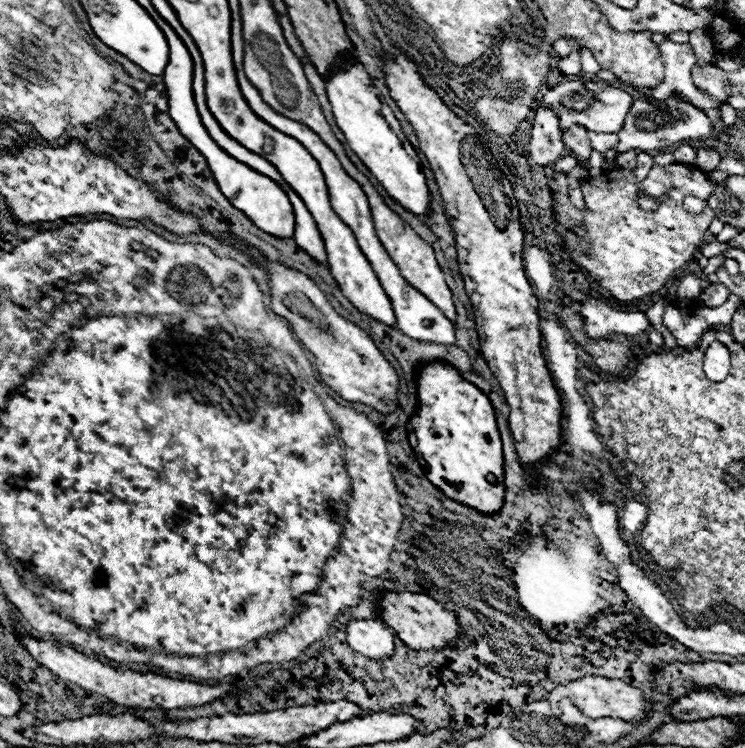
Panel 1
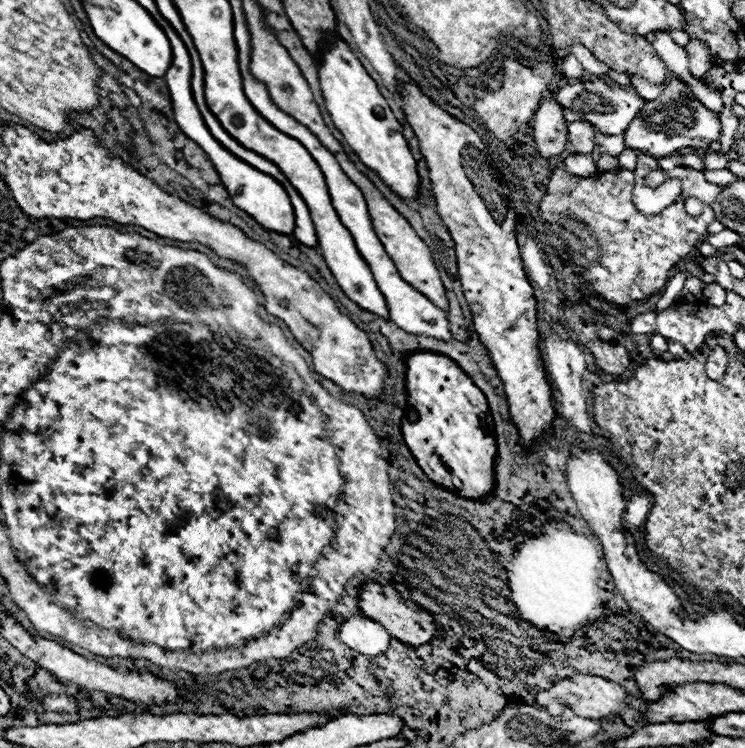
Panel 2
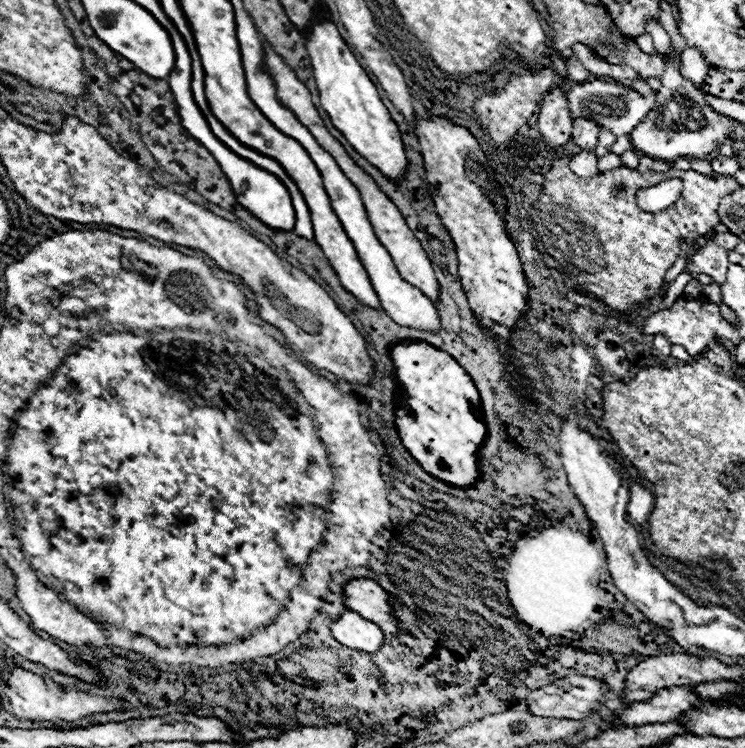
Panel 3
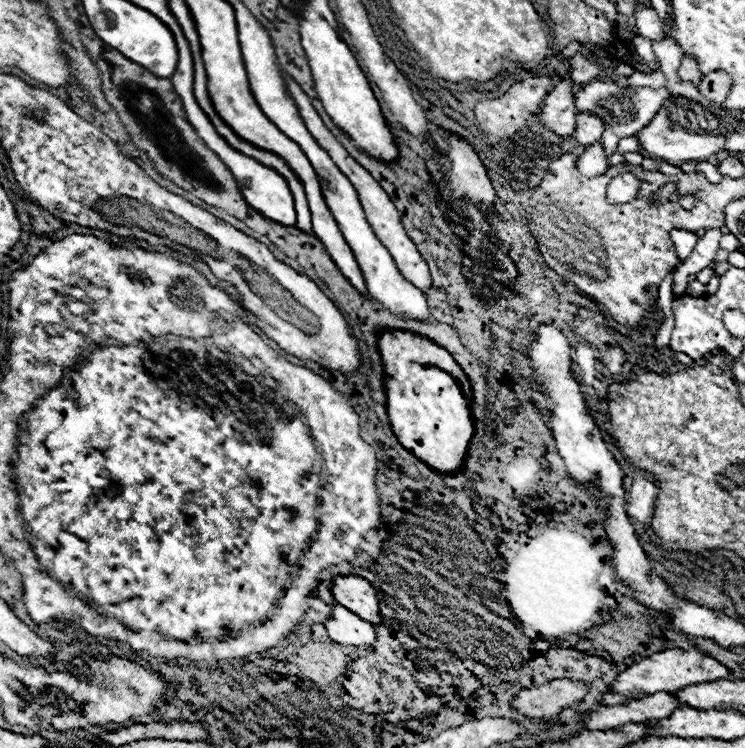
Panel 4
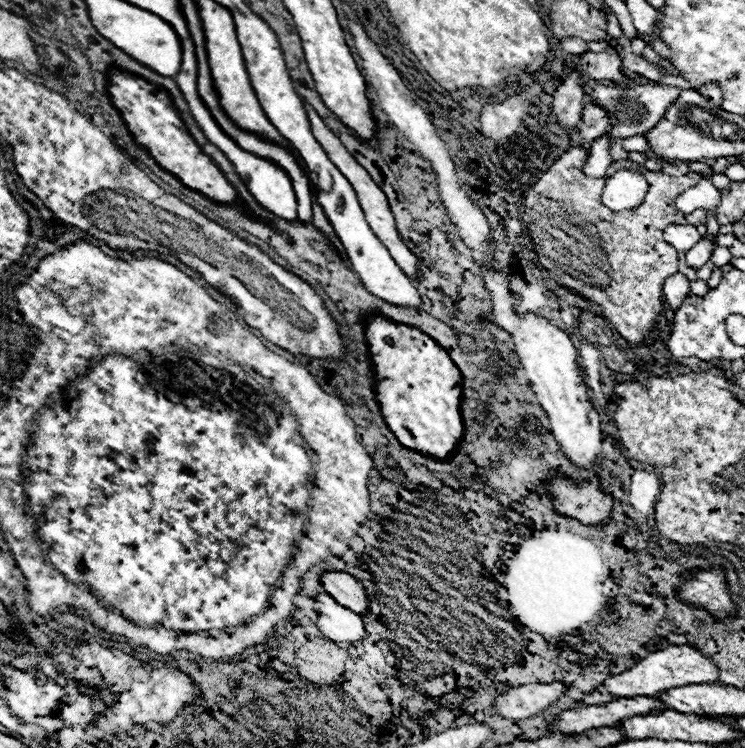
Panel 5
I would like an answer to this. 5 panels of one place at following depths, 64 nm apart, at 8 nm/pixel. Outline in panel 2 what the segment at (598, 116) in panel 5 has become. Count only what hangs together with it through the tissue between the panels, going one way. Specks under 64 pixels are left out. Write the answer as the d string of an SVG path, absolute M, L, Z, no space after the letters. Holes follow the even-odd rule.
M584 122L568 124L568 142L576 154L592 154L594 150L594 128Z

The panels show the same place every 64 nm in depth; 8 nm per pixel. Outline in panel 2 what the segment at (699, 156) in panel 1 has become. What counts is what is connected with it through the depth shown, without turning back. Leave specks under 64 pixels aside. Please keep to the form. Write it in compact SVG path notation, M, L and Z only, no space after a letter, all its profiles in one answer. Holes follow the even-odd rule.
M706 152L702 156L702 164L704 164L706 170L722 170L722 168L726 168L728 158L722 156L722 154L718 154L718 152Z

